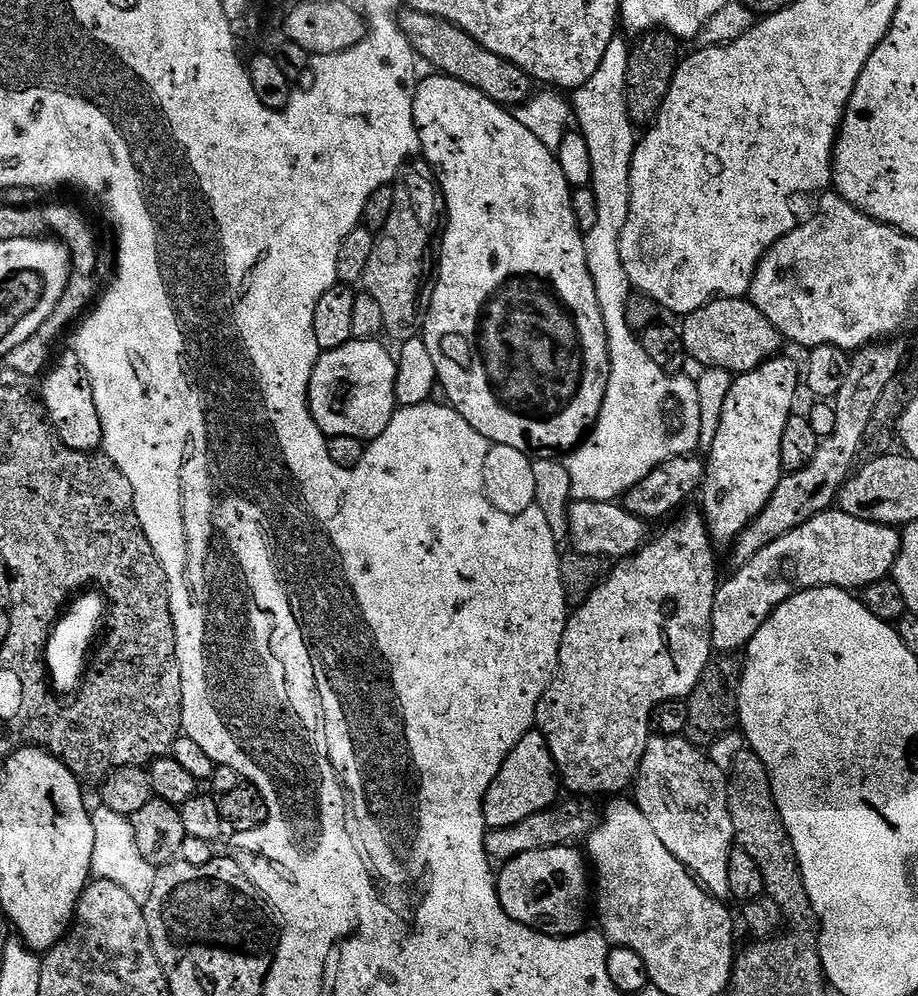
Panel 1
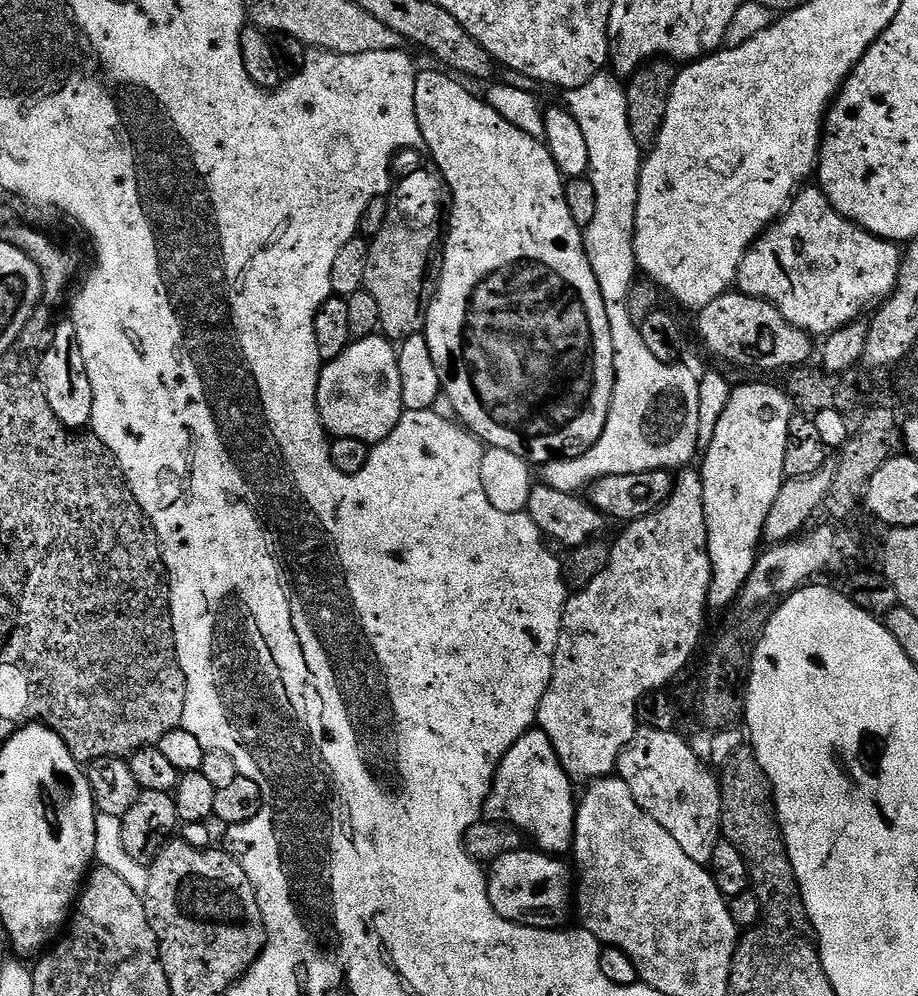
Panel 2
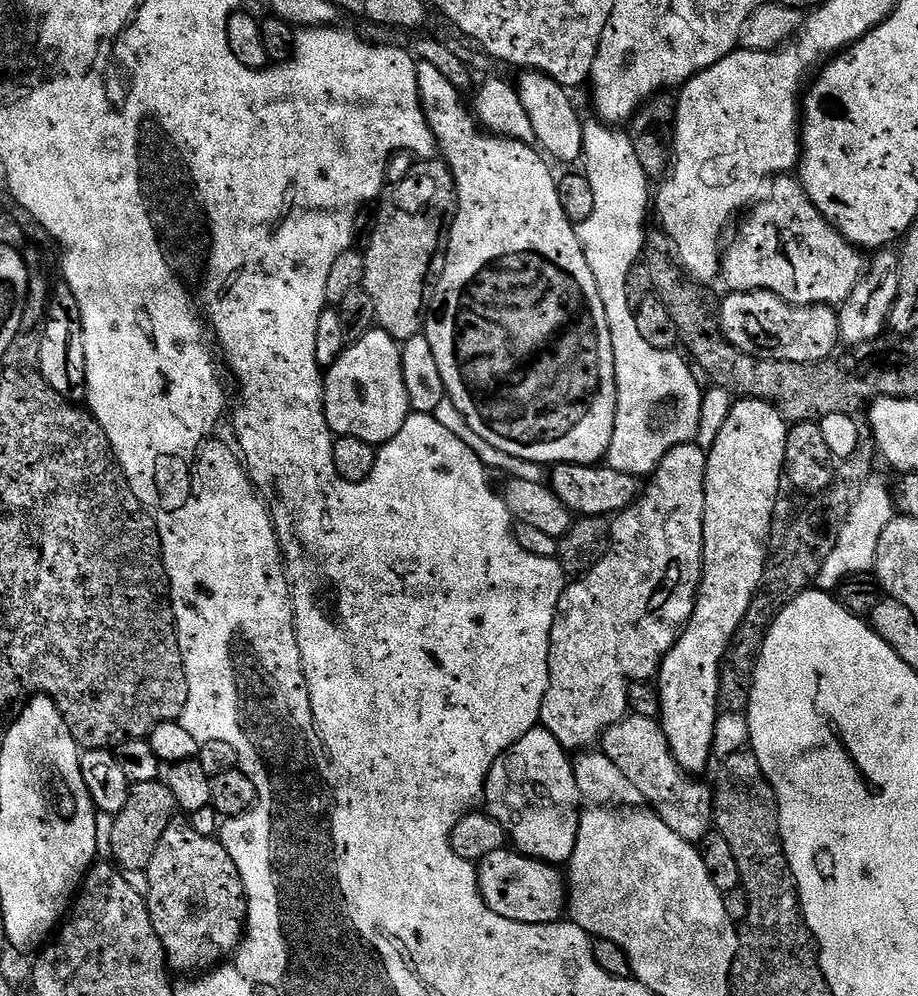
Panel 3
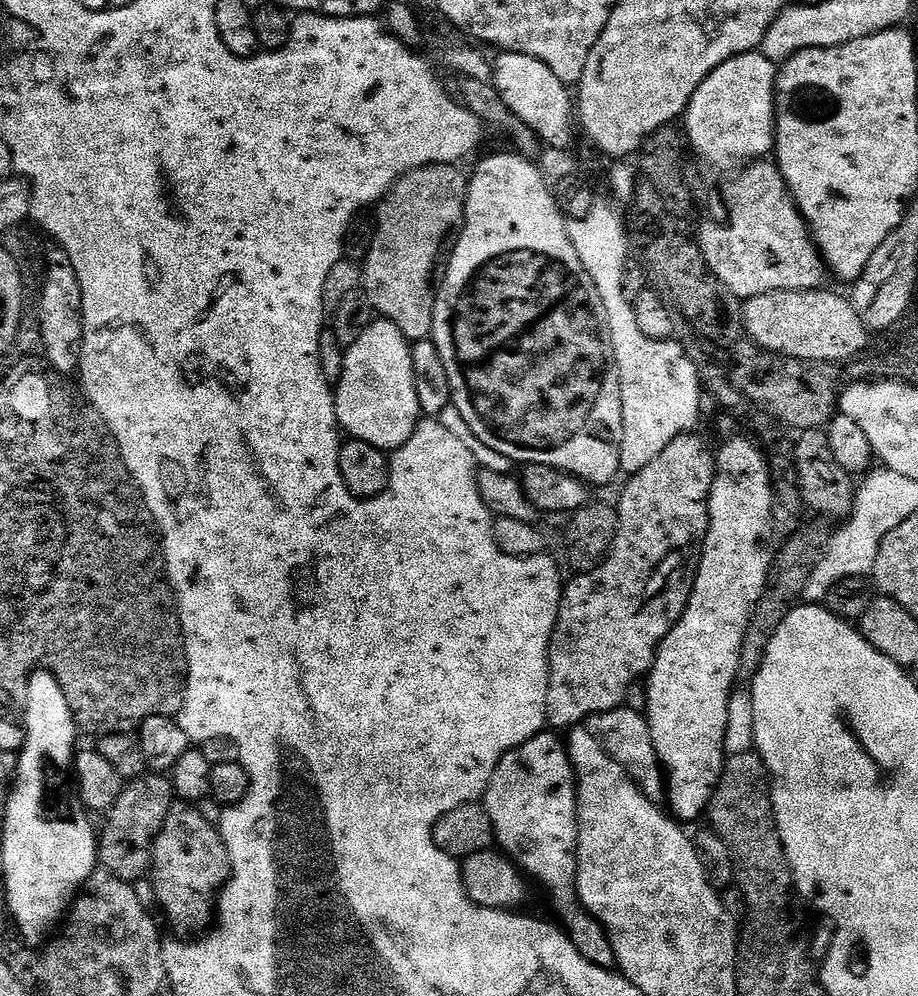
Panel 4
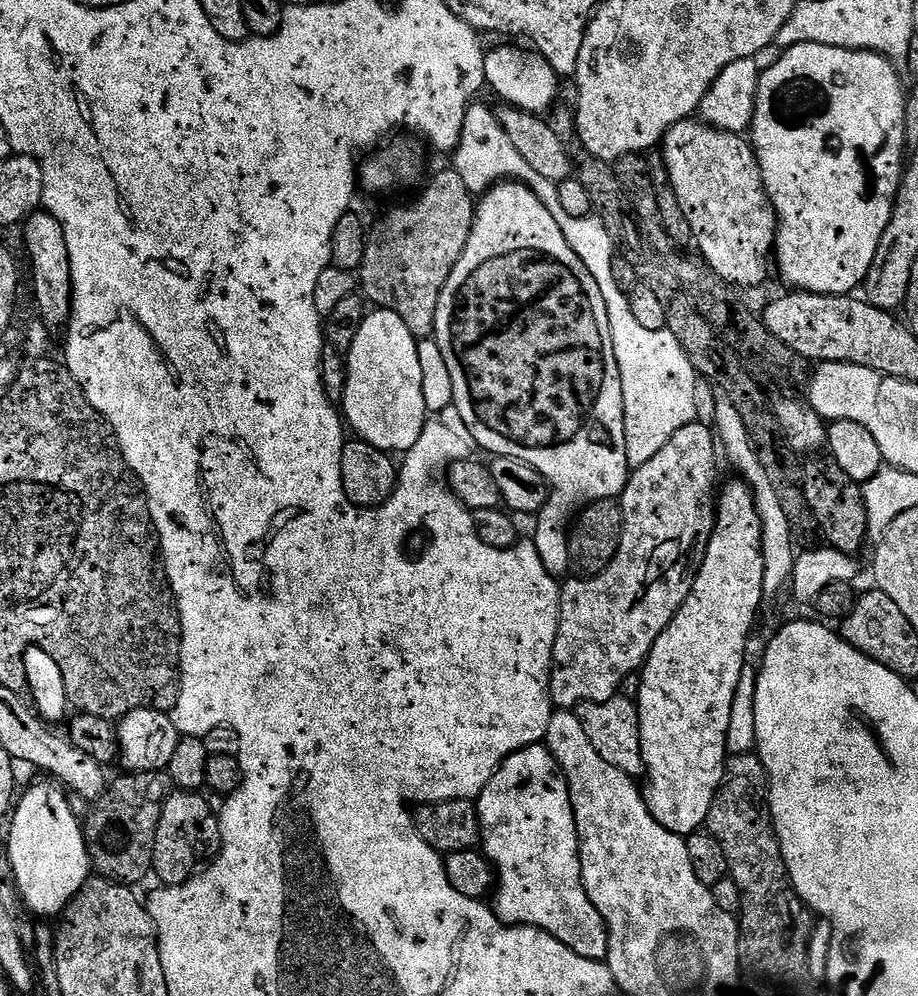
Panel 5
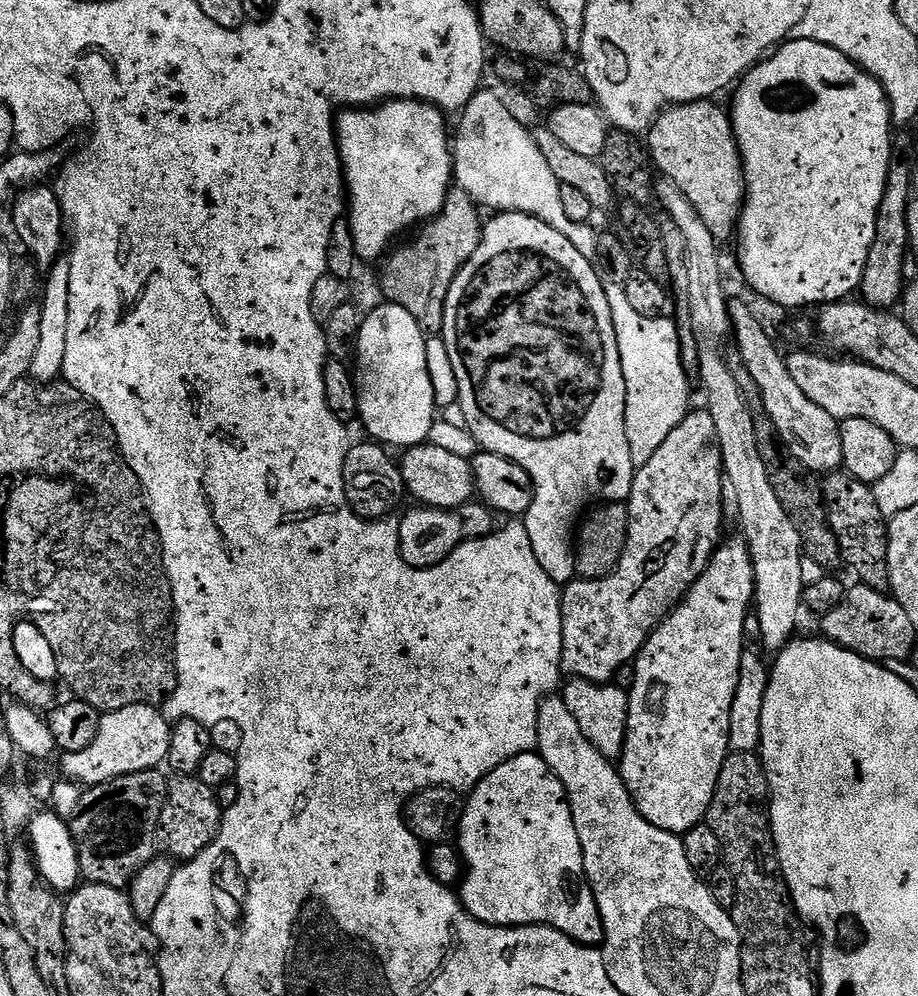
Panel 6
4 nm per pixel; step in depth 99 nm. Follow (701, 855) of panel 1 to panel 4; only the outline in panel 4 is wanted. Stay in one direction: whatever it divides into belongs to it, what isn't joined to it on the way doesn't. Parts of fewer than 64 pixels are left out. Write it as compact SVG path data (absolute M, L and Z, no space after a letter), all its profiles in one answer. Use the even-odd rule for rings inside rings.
M621 706L588 717L586 727L590 734L594 734L594 738L598 738L604 753L614 758L614 762L618 762L618 766L622 766L626 774L636 781L638 790L642 790L642 794L646 794L648 800L660 802L665 799L666 777L664 769L660 767L658 754L654 750L654 738L650 738L650 726L645 713Z

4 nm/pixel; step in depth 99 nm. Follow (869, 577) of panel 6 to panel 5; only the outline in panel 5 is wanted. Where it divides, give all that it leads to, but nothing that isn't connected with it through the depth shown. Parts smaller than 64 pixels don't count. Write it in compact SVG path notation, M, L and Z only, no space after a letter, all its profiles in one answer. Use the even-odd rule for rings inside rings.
M816 454L805 460L808 461L804 464L802 491L807 511L816 515L816 524L824 531L828 539L825 541L831 547L840 552L856 554L864 540L869 539L863 487L850 478L850 474L843 472L842 466L838 466L831 458Z

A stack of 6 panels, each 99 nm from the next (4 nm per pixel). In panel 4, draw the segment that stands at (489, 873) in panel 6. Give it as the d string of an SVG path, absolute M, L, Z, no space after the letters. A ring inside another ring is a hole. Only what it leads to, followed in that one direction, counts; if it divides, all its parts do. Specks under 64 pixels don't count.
M552 730L539 732L522 746L510 750L500 759L494 774L490 778L487 790L484 791L482 803L490 814L490 822L496 831L495 843L525 877L537 880L548 891L552 899L552 908L560 915L559 923L568 937L574 942L578 954L591 964L609 970L616 968L614 946L608 937L608 931L590 915L576 894L576 776L572 772L572 764L568 761L568 749L565 741L556 736Z

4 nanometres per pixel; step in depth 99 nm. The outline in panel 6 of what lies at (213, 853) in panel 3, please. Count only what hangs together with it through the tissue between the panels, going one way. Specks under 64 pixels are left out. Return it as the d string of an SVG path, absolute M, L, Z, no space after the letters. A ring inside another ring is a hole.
M176 776L169 779L168 797L164 803L160 825L156 831L156 842L159 851L165 857L171 858L176 862L195 861L197 856L203 854L212 845L213 838L220 835L221 819L222 811L216 801L215 791L210 786L206 786L196 776Z

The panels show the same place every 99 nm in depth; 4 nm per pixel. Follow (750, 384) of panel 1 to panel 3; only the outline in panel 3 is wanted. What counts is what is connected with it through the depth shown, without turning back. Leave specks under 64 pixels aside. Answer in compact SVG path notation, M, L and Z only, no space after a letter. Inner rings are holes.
M737 399L730 410L730 418L726 418L726 426L722 426L714 446L707 452L708 465L706 466L706 510L704 511L704 573L700 579L700 589L696 595L696 605L692 617L684 625L683 632L674 642L674 646L660 663L658 673L658 687L660 690L660 726L664 729L670 750L678 762L678 766L689 774L704 774L708 763L714 760L712 747L714 746L714 726L716 717L721 711L720 706L720 665L724 662L724 655L732 644L738 626L742 626L742 618L746 618L746 610L750 610L750 602L756 597L760 583L764 581L764 570L770 563L770 548L768 552L768 539L772 536L772 515L776 512L776 499L780 496L780 480L785 479L784 459L786 458L786 438L788 437L789 421L785 420L781 412L772 404L764 400Z

